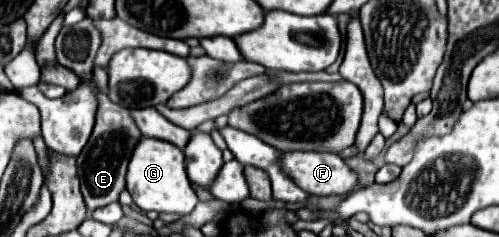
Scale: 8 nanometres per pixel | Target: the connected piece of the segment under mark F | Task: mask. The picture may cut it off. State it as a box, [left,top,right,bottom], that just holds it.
[284,153,358,195]

